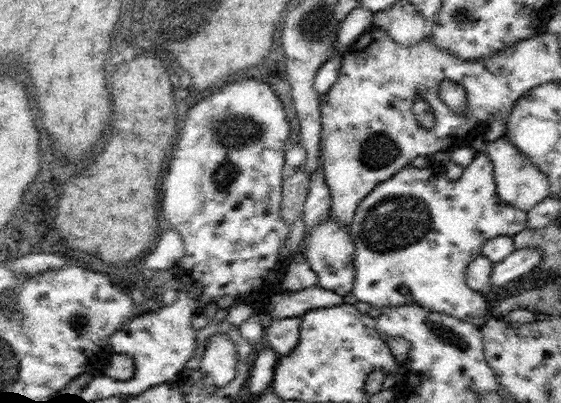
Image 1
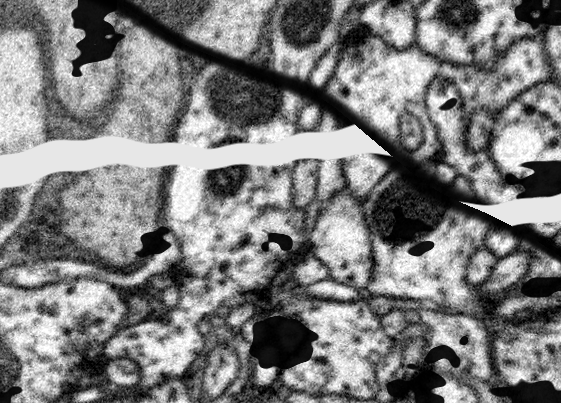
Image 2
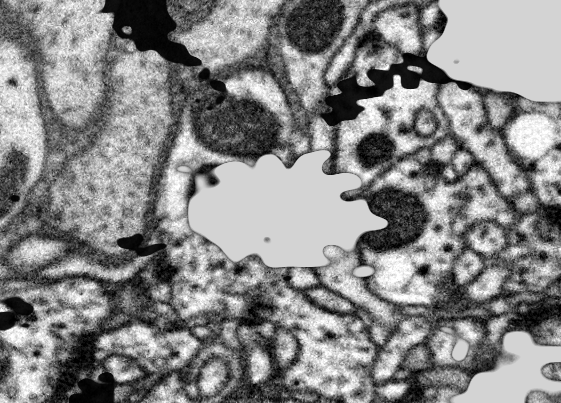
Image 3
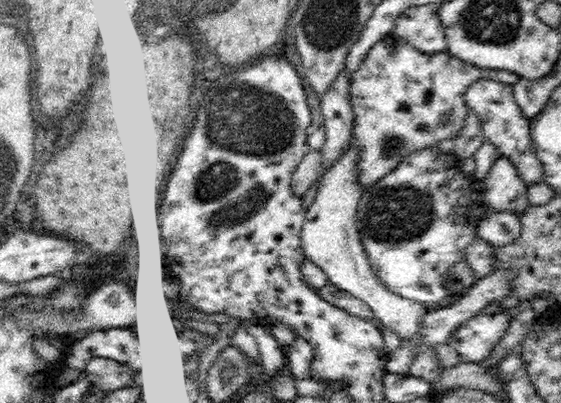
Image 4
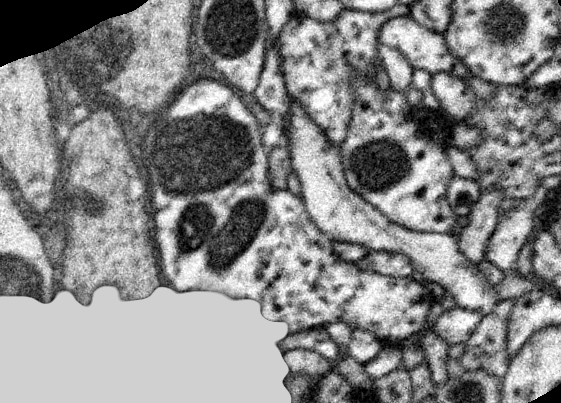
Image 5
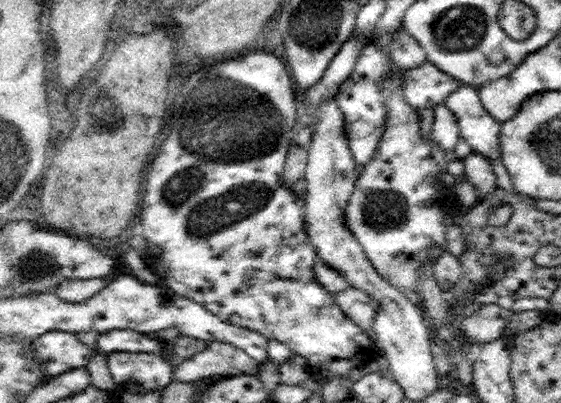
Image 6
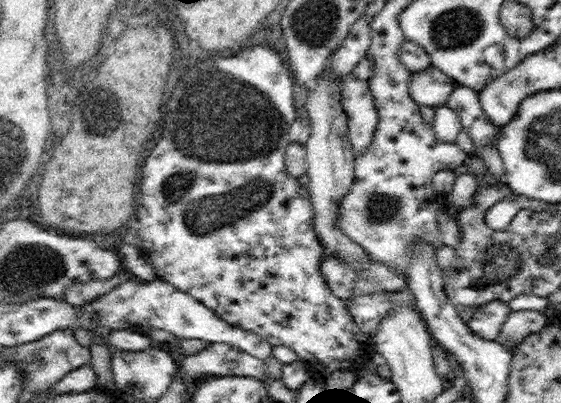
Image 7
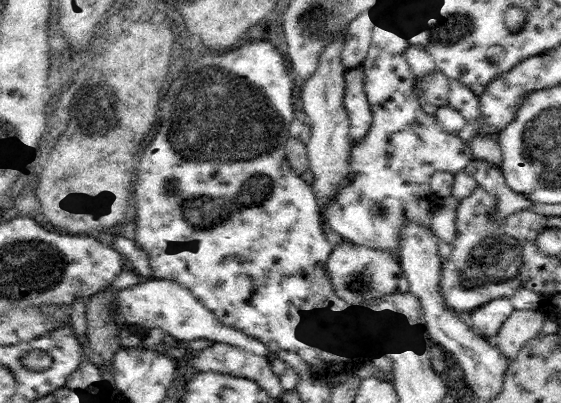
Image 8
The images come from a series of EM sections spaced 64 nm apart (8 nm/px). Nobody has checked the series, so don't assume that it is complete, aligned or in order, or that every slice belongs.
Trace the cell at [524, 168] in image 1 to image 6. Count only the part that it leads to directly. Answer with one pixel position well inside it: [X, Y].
[477, 127]

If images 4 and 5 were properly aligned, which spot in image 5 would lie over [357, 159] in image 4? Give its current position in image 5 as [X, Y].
[319, 138]

